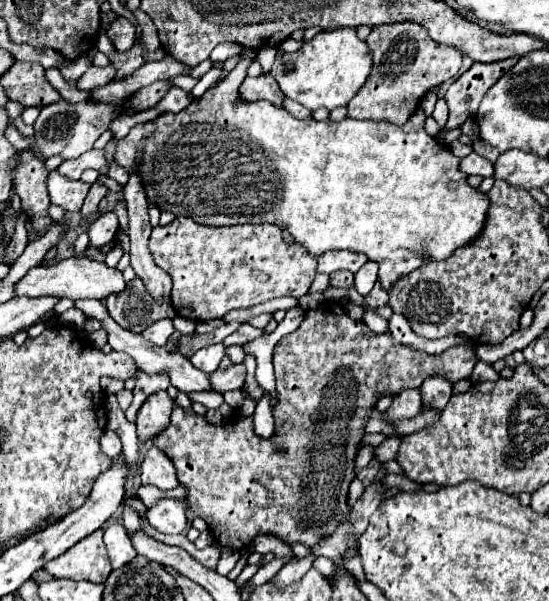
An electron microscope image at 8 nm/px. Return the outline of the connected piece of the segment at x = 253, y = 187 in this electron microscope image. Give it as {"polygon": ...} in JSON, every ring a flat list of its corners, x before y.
{"polygon":[[244,50,236,68,212,90,208,90,198,102,190,104,186,110,178,112,178,114,162,114,160,118,134,126,130,130,130,134,126,138,122,138,118,142,114,160,132,170,134,168,134,160,138,156,138,150,142,150,142,164,140,164,140,176,146,188,148,198,164,212,172,212,176,216,186,216,192,218,198,224,208,224,208,226,234,226,234,224,276,224,280,228,286,228,292,238,300,244,304,244,308,248,308,252,312,256,320,256,328,250,350,250,356,254,364,254,368,260,376,262,380,266,380,284,386,292,390,292,390,288,404,276,408,276,412,270,420,268,426,260,446,260,454,250,468,246,470,242,474,242,474,238,478,238,478,234,482,234,482,226,486,226,486,208,490,198,486,198,484,192,478,192,474,188,468,186,466,176,458,170,460,158,456,158,446,146,442,146,436,138,428,136,424,132,424,112,418,110,414,112,406,124,402,126,394,126,388,122,374,122,374,120,354,120,354,118,344,118,340,122,334,120,324,120,324,122,316,122,312,118,308,120,298,120,294,118,290,112,286,112,284,108,278,108,270,102,240,102,240,94,238,94,238,86,240,80,246,78,248,74,248,66,256,60,256,52,254,50]]}

